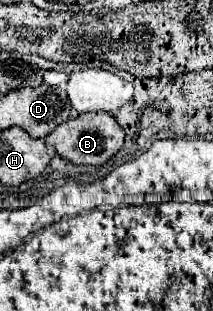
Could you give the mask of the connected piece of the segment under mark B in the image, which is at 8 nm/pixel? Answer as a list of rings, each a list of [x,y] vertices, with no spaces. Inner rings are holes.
[[[82,113],[58,125],[48,137],[46,143],[56,149],[56,155],[74,163],[74,165],[104,165],[112,155],[116,155],[124,145],[124,131],[110,113]]]

